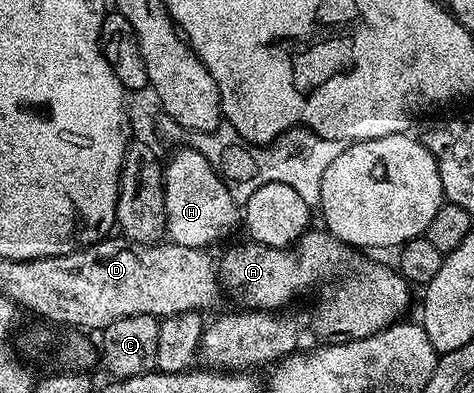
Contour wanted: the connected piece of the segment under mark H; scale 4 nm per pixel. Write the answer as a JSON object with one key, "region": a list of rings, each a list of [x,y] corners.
{"region":[[[185,146],[167,160],[163,169],[165,233],[171,243],[207,249],[241,225],[241,205],[230,194],[227,181],[201,152]]]}

